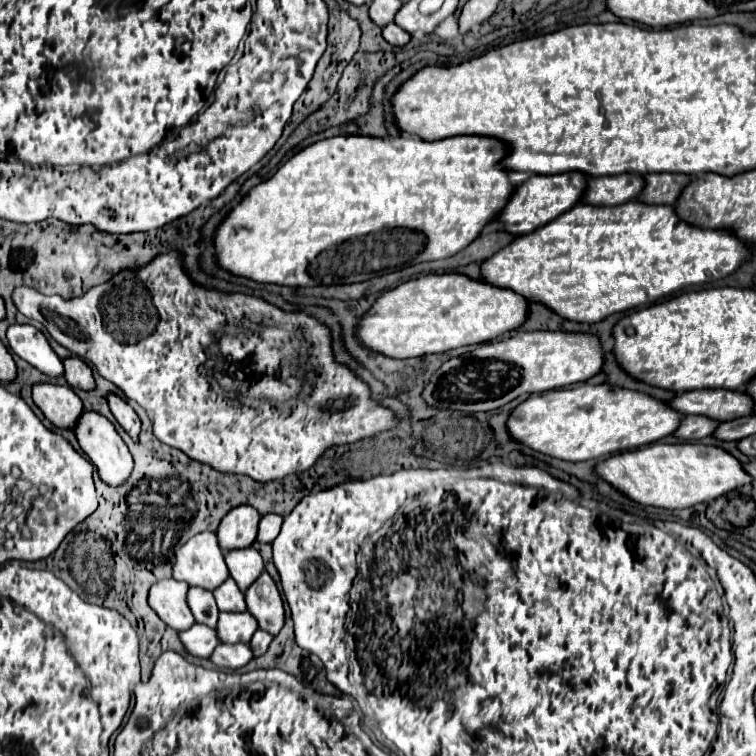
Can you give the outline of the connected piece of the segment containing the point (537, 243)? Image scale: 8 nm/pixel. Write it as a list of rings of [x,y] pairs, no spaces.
[[[637,200],[621,206],[577,204],[553,222],[495,252],[481,264],[481,282],[521,294],[531,304],[543,304],[563,320],[595,324],[611,314],[653,304],[689,286],[721,280],[735,272],[749,256],[749,248],[729,232],[701,230],[677,218],[669,206],[647,206]]]

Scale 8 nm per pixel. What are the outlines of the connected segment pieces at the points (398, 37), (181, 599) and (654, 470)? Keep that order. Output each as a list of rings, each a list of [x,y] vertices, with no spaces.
[[[389,24],[389,26],[383,26],[383,32],[381,36],[391,44],[391,46],[405,46],[409,42],[409,34],[405,30],[401,30],[397,24]]]
[[[173,578],[159,580],[149,590],[149,606],[167,626],[177,632],[195,624],[193,614],[185,602],[187,590],[189,586],[185,586],[185,582],[177,582]]]
[[[685,442],[683,444],[651,444],[651,446],[637,448],[637,450],[613,454],[607,460],[597,462],[595,474],[601,480],[605,480],[607,484],[611,484],[617,492],[631,498],[633,502],[643,504],[643,506],[665,508],[665,510],[681,510],[681,508],[691,508],[699,502],[713,502],[715,498],[723,496],[731,490],[737,490],[737,488],[749,484],[749,480],[751,480],[751,476],[747,472],[743,472],[741,464],[725,450],[721,450],[717,446],[685,444]]]

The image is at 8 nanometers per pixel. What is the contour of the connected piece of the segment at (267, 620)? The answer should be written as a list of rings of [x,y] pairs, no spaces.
[[[263,572],[261,578],[257,578],[257,582],[249,586],[249,590],[245,592],[245,604],[247,612],[257,618],[259,628],[277,636],[283,626],[285,610],[281,594],[267,572]]]

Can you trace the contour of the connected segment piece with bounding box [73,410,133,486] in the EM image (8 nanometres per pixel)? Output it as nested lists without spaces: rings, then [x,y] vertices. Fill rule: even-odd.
[[[83,410],[81,418],[77,418],[77,424],[75,424],[73,432],[77,436],[79,446],[83,448],[83,452],[89,456],[89,460],[97,468],[103,482],[107,482],[111,486],[119,486],[119,484],[125,482],[125,478],[129,478],[131,468],[133,468],[133,458],[127,450],[127,444],[117,434],[115,426],[103,414],[99,414],[95,410]]]

